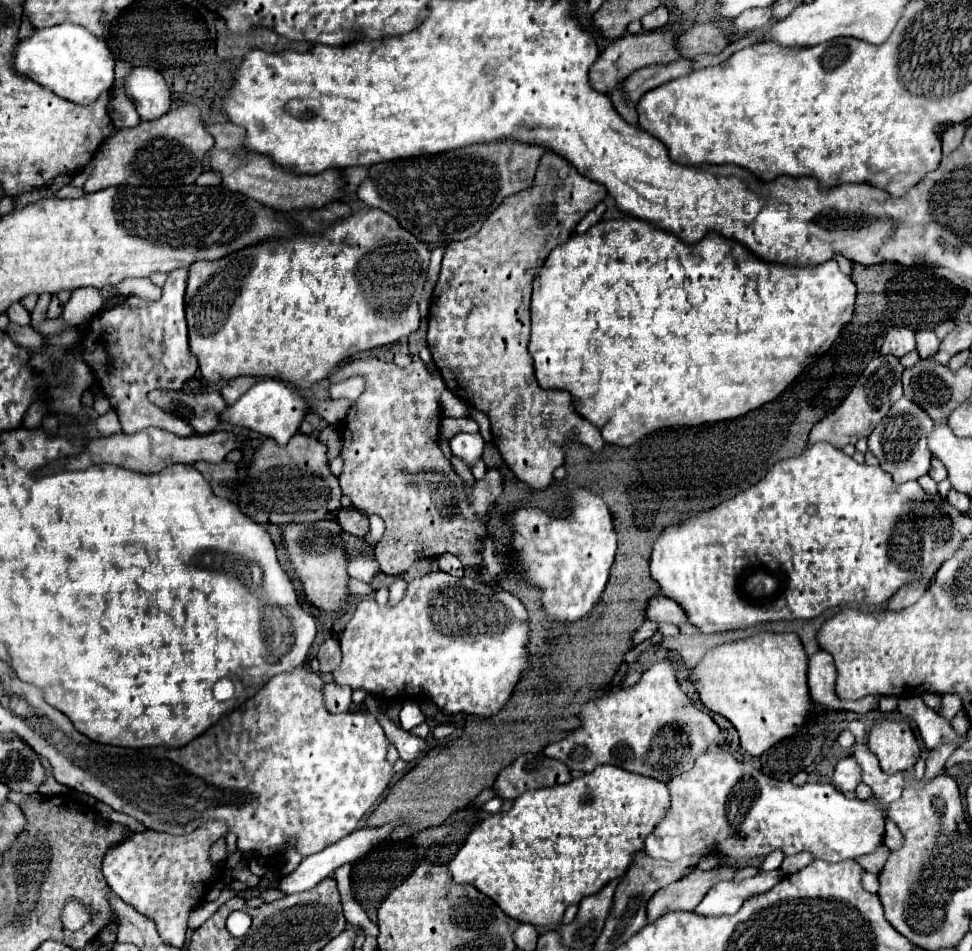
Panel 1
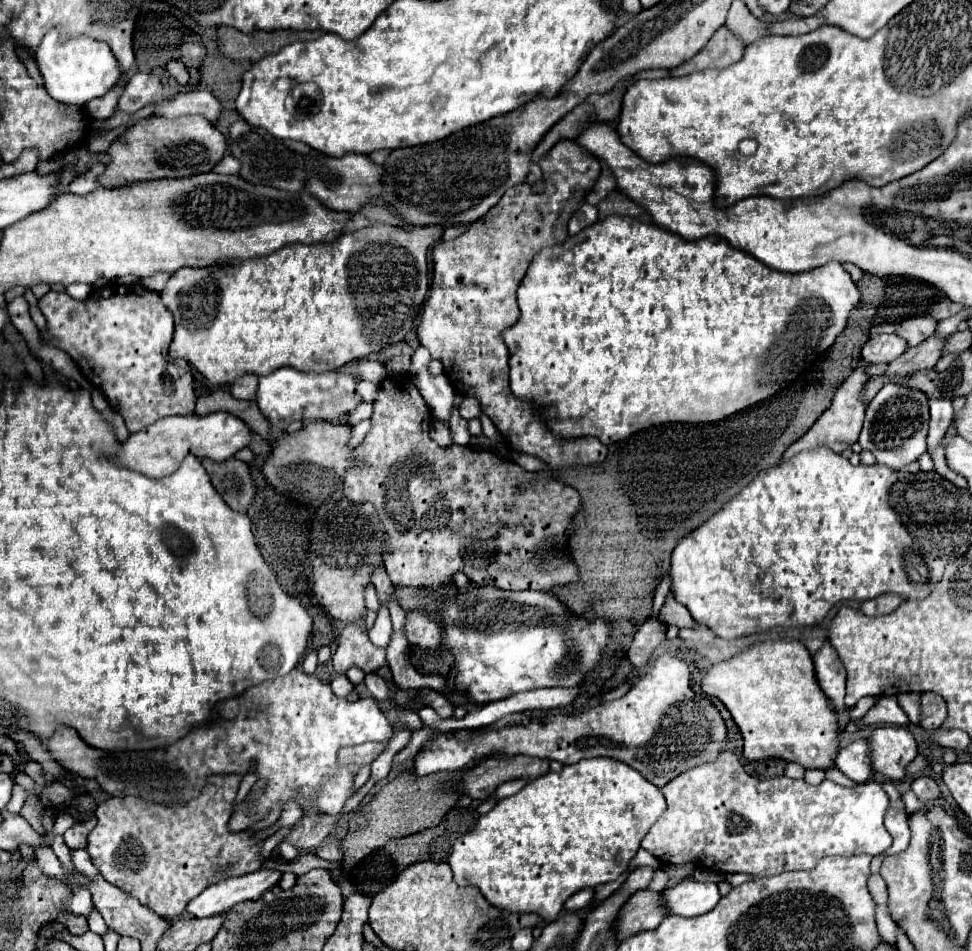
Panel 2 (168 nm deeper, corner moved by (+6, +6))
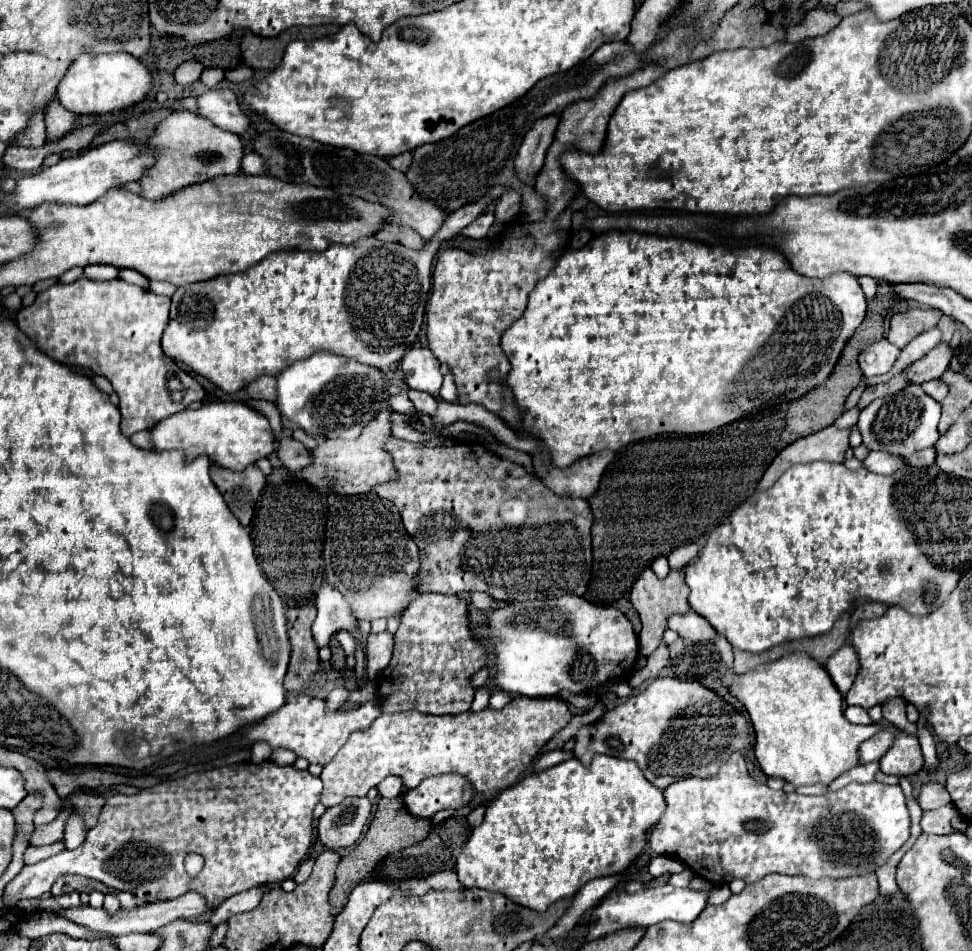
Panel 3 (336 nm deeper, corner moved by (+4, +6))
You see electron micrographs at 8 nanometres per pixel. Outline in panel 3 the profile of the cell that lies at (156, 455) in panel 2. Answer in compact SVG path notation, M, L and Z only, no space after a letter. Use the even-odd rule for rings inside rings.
M216 401L210 405L202 405L200 409L180 411L156 423L150 429L152 451L184 451L186 463L196 459L198 455L208 455L210 461L228 467L232 471L240 471L246 465L254 463L260 457L268 457L274 451L274 437L270 431L270 423L264 415L246 407L244 403L224 403Z

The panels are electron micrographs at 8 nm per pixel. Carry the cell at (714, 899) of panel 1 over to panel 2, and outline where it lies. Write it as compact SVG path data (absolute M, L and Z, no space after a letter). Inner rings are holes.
M686 879L674 887L662 891L662 905L668 907L670 915L698 917L716 907L720 901L718 885L712 881Z

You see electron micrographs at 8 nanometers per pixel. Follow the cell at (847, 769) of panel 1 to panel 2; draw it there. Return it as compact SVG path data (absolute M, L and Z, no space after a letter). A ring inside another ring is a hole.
M858 739L844 747L836 757L836 767L854 783L866 783L872 773L868 739Z

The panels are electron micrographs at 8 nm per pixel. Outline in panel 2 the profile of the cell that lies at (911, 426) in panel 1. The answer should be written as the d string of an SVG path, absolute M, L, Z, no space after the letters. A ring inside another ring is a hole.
M886 383L866 409L864 427L858 439L860 447L872 451L876 461L890 469L902 469L904 465L916 461L926 451L926 435L930 419L926 401L928 401L926 395L918 389Z

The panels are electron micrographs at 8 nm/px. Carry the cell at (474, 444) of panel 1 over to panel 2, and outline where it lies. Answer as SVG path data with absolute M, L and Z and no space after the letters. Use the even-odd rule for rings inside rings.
M419 346L412 355L412 365L410 365L410 375L418 391L422 393L426 405L430 407L432 415L444 423L450 421L450 411L452 411L452 401L454 401L454 389L446 375L432 375L428 371L428 363L432 361L430 353L425 347Z

